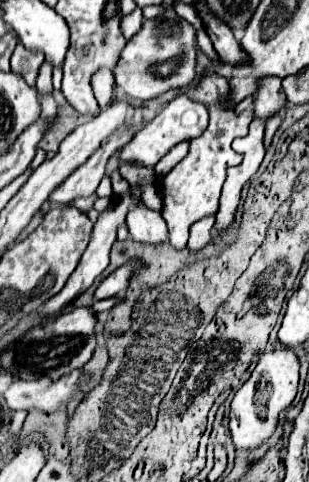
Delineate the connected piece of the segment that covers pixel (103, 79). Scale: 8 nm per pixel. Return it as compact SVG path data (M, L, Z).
M99 68L99 70L93 74L93 78L91 78L91 86L93 86L95 100L99 102L99 106L105 108L105 106L113 100L113 88L115 88L111 70L109 70L109 68Z

